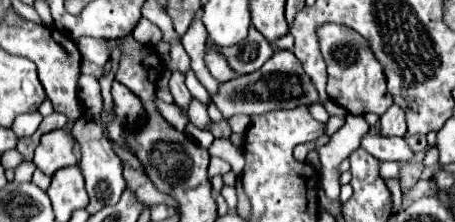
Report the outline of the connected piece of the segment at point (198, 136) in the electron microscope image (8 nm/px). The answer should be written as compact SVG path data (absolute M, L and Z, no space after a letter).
M189 125L187 135L189 135L189 137L193 137L195 141L199 141L199 145L201 145L203 149L209 149L209 147L211 147L211 143L213 143L213 139L215 139L211 131L201 131L201 129L195 129L193 125Z

